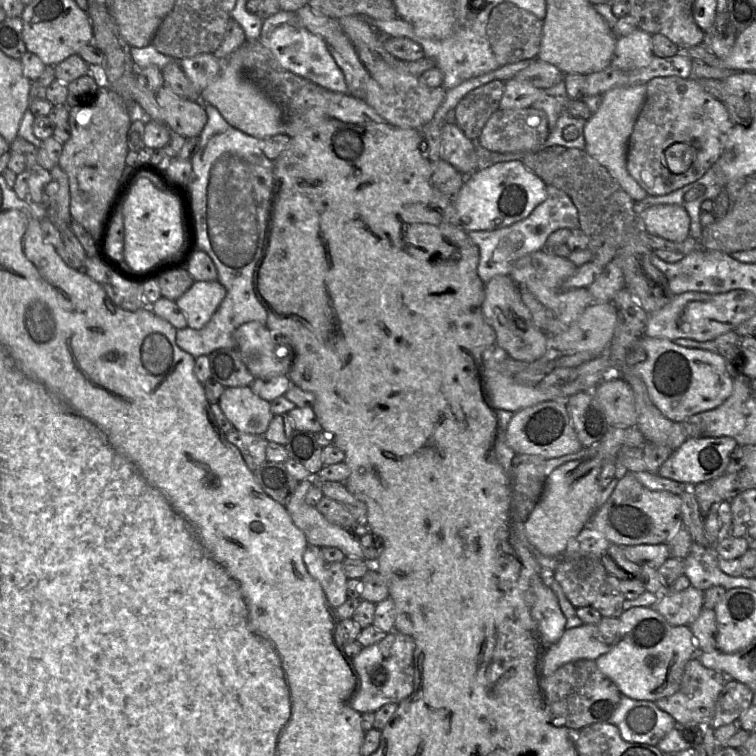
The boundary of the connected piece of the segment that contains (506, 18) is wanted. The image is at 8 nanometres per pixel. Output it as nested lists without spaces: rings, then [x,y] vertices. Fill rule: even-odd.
[[[501,4],[491,13],[486,34],[491,50],[500,66],[537,58],[542,39],[543,21],[510,4]]]

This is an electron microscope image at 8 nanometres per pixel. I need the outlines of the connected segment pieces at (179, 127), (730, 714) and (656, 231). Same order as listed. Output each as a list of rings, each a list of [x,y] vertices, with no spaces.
[[[162,87],[156,93],[156,100],[163,110],[163,123],[171,133],[184,138],[198,137],[207,122],[204,104],[183,99],[168,87]]]
[[[727,679],[718,696],[710,726],[717,729],[737,723],[739,717],[752,704],[753,694],[754,691],[746,684]]]
[[[661,204],[648,208],[639,216],[647,232],[673,242],[690,236],[690,216],[685,208],[675,204]]]

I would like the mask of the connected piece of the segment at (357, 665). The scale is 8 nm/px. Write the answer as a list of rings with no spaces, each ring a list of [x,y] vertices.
[[[397,631],[389,632],[381,641],[362,648],[352,660],[357,678],[352,708],[360,714],[375,713],[386,704],[398,704],[409,697],[414,690],[414,650],[413,638]]]

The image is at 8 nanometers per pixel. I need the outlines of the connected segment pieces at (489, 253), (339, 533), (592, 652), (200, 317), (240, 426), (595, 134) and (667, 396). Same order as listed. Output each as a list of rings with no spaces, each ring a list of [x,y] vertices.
[[[547,186],[546,192],[546,199],[525,219],[495,230],[467,232],[470,240],[479,249],[477,273],[484,284],[496,276],[509,276],[513,264],[524,255],[542,250],[546,246],[548,236],[554,231],[561,228],[578,229],[578,212],[569,196],[553,186]]]
[[[312,478],[299,481],[292,498],[285,506],[293,523],[305,534],[309,545],[336,547],[346,557],[365,559],[358,536],[353,529],[330,523],[315,506],[305,502],[306,494],[311,487]]]
[[[595,624],[567,628],[555,644],[545,648],[541,661],[541,676],[548,676],[564,664],[575,660],[596,660],[609,652],[610,646],[600,640]]]
[[[194,281],[175,302],[192,329],[203,328],[225,298],[226,289],[218,281]]]
[[[250,386],[225,387],[218,405],[234,429],[247,434],[264,435],[274,417],[270,402],[256,395]]]
[[[646,84],[616,87],[607,91],[602,95],[598,110],[587,120],[584,127],[585,151],[609,172],[635,202],[646,198],[648,194],[627,170],[627,150],[646,94]]]
[[[645,334],[640,338],[640,345],[646,358],[635,364],[635,372],[644,381],[652,403],[669,420],[682,422],[695,414],[717,408],[731,395],[734,378],[729,374],[722,354],[682,347],[668,339],[652,338]]]

